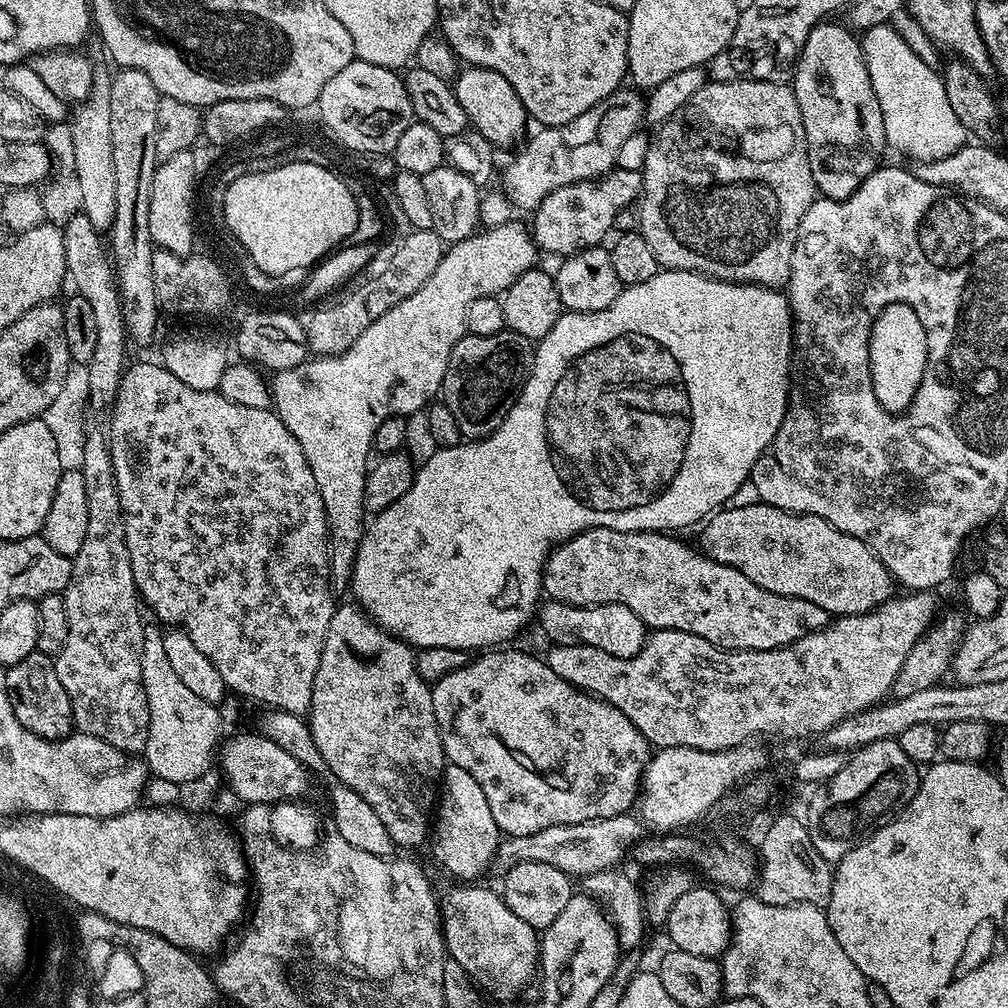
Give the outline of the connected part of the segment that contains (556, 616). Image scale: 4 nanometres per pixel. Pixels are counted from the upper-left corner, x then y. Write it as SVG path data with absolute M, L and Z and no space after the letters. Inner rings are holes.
M545 599L538 608L538 624L539 620L541 630L549 636L552 644L595 646L598 650L606 650L606 654L614 654L614 658L634 658L642 650L650 631L630 606L621 604L578 606Z

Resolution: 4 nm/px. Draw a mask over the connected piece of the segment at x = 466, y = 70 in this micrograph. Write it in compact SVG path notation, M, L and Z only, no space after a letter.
M464 66L457 71L454 87L458 102L462 102L462 110L466 110L469 125L482 134L482 138L486 138L486 142L490 142L493 148L508 148L520 135L525 135L524 127L530 124L529 114L518 94L514 94L514 86L510 86L502 74L489 68Z

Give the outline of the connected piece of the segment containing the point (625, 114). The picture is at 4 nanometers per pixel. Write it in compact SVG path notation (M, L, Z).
M624 86L598 102L598 106L590 106L586 114L578 114L574 122L566 122L557 128L544 126L536 130L540 132L527 137L528 148L522 149L504 168L504 195L517 209L535 210L548 194L559 187L583 180L597 180L611 172L616 168L618 149L624 145L626 138L641 131L645 123L645 105L645 97L639 91Z

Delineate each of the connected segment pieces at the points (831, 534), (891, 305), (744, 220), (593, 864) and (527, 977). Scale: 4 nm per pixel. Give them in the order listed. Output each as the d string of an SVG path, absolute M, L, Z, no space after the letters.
M763 502L755 503L744 504L741 508L728 506L707 517L699 529L700 551L712 560L722 562L726 566L734 566L734 570L746 574L746 578L750 578L754 586L762 586L762 590L770 590L774 594L790 598L806 598L806 602L822 606L822 610L826 610L833 617L866 614L876 609L879 604L885 604L887 600L892 599L894 595L892 575L872 553L870 546L830 526L830 522L817 516L787 512L778 506L770 506Z
M894 294L890 302L882 304L880 310L870 318L866 332L866 358L876 382L876 392L888 408L902 408L910 400L918 384L922 364L930 356L930 346L924 342L920 324L922 318L918 316L916 308L898 294Z
M741 79L734 81L718 81L709 82L702 86L702 90L698 90L698 94L694 94L690 98L690 102L686 102L682 113L684 125L679 124L679 119L673 118L667 123L659 125L658 132L660 136L652 136L648 153L646 154L646 162L643 166L644 187L643 195L638 200L638 211L640 214L640 227L638 229L641 236L646 238L646 243L649 244L650 250L654 250L654 258L658 258L661 269L671 270L673 272L700 272L703 276L713 276L715 280L725 280L731 284L758 284L761 288L774 288L777 290L783 289L790 278L790 266L794 258L794 246L796 239L800 237L800 227L802 226L802 218L806 214L806 210L810 210L813 200L817 199L818 193L816 183L810 174L810 158L808 157L808 147L806 146L806 134L804 133L804 123L802 122L802 114L798 110L798 102L796 95L792 93L791 87L788 84L775 84L770 81Z
M632 814L611 816L601 820L587 820L581 824L559 824L558 826L546 826L546 830L538 830L529 836L509 836L501 839L496 851L495 859L501 860L504 866L521 864L522 862L542 862L546 866L554 866L562 870L570 878L585 878L598 871L615 869L624 855L631 853L641 840L645 839L646 825L643 820Z
M479 884L456 885L441 891L441 932L444 935L447 955L460 966L487 994L502 1002L514 999L535 979L539 965L539 935L528 922L518 918L508 906L503 895Z

